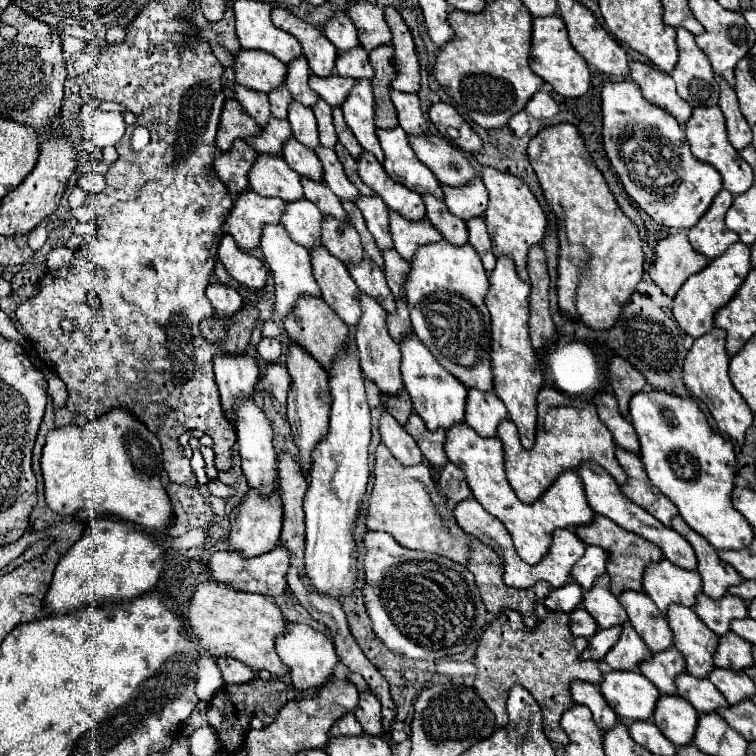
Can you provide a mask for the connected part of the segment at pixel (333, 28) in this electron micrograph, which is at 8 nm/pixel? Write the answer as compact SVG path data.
M346 13L344 15L338 15L336 19L330 19L328 21L328 27L324 29L324 35L336 45L336 49L340 53L352 51L352 49L360 47L358 31L356 31L354 23L350 21L350 17Z

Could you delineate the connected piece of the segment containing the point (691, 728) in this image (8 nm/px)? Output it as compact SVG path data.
M660 695L654 711L656 727L676 745L690 745L698 725L698 713L680 695Z

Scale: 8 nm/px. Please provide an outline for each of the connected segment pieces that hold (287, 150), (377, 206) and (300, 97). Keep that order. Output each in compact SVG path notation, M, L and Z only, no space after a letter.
M294 137L288 139L288 143L284 145L284 159L290 165L290 169L294 169L298 175L312 179L316 183L324 183L324 171L320 167L320 159L312 149L304 147Z
M360 197L356 199L358 209L362 211L366 219L368 231L374 235L376 245L380 251L390 249L392 243L392 233L390 233L390 217L388 217L388 205L378 197Z
M306 57L294 59L294 61L288 65L286 87L288 87L288 91L292 93L294 101L298 101L298 103L302 103L302 105L306 105L306 107L314 107L320 97L316 95L316 91L310 89L308 77L310 77L310 67L308 67Z

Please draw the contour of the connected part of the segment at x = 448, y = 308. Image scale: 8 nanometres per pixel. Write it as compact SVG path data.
M446 239L420 247L412 259L412 271L406 281L406 301L416 337L430 349L436 361L468 389L492 391L490 359L490 313L484 305L488 293L488 275L472 245L452 247Z

